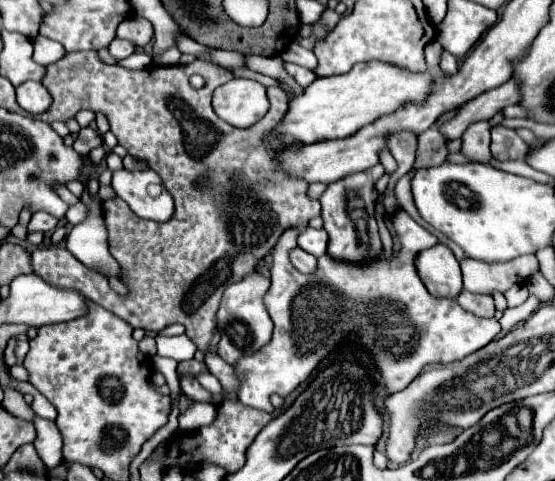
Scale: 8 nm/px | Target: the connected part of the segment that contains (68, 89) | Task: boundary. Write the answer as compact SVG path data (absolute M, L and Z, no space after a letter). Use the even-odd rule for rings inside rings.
M96 51L66 53L60 61L56 61L56 63L52 63L52 65L46 67L46 75L44 75L44 79L42 79L44 87L46 87L48 93L52 95L52 105L48 107L48 111L34 115L36 119L50 123L50 121L66 121L68 117L74 117L80 109L90 109L90 111L94 111L94 113L104 113L106 119L108 119L108 123L110 123L110 131L112 131L112 133L116 135L116 139L118 139L118 145L122 145L130 155L134 155L134 157L138 157L138 159L146 159L148 165L150 165L150 169L154 169L154 171L162 177L164 187L170 187L170 193L172 193L172 197L174 197L174 215L172 215L172 219L166 221L166 223L154 223L154 221L140 219L138 215L134 215L134 213L128 209L128 205L126 205L122 199L112 199L112 201L104 201L104 203L102 203L104 219L106 219L106 227L108 227L110 253L112 253L114 259L122 265L122 271L124 271L122 281L128 285L128 291L130 291L128 297L122 299L118 293L114 293L114 291L110 289L106 277L102 277L100 273L94 273L94 271L86 269L68 249L56 247L56 245L34 249L34 253L32 253L32 269L34 269L34 275L42 277L42 279L48 281L48 283L54 283L54 287L60 287L60 289L70 287L70 289L76 289L76 291L84 291L84 295L86 295L88 299L92 299L94 303L98 303L100 307L112 311L112 313L118 315L120 319L128 321L132 327L140 327L140 329L144 329L144 331L152 331L152 327L156 327L156 329L160 331L162 327L166 327L166 323L168 323L168 325L172 325L172 323L182 323L182 325L186 327L186 335L188 335L188 337L198 345L198 349L204 351L204 353L206 353L206 351L216 351L216 343L220 341L220 333L218 333L218 329L216 329L216 311L218 311L222 293L224 293L224 289L226 289L226 283L234 283L236 279L240 279L240 275L246 275L248 271L252 271L252 269L256 267L256 261L262 259L262 257L276 245L276 241L280 239L280 235L282 235L286 229L290 229L290 227L304 229L312 217L318 217L318 215L320 215L320 203L318 203L318 201L310 201L310 199L306 197L308 185L302 183L302 179L296 179L296 177L290 177L290 175L278 171L276 165L274 165L274 151L268 151L268 149L262 145L262 137L264 137L268 131L272 131L272 127L284 117L284 113L286 113L286 109L288 109L288 95L284 93L284 89L274 87L274 99L270 101L270 109L268 109L268 113L266 113L258 123L254 123L252 127L246 127L246 129L232 127L232 125L228 125L224 119L220 119L220 117L214 113L214 109L212 109L212 93L214 93L214 89L216 89L218 85L222 85L222 83L228 81L226 73L228 73L228 71L224 71L224 69L220 69L220 67L214 67L214 65L208 65L208 63L204 63L204 61L194 61L194 63L190 63L190 65L174 65L174 67L164 67L164 65L162 65L162 67L146 67L146 69L142 69L142 71L130 71L130 69L122 69L122 67L116 67L116 65L104 65L104 63L96 57ZM194 73L198 73L198 75L204 77L204 81L206 81L204 87L194 89L194 87L190 85L190 77L192 77Z

